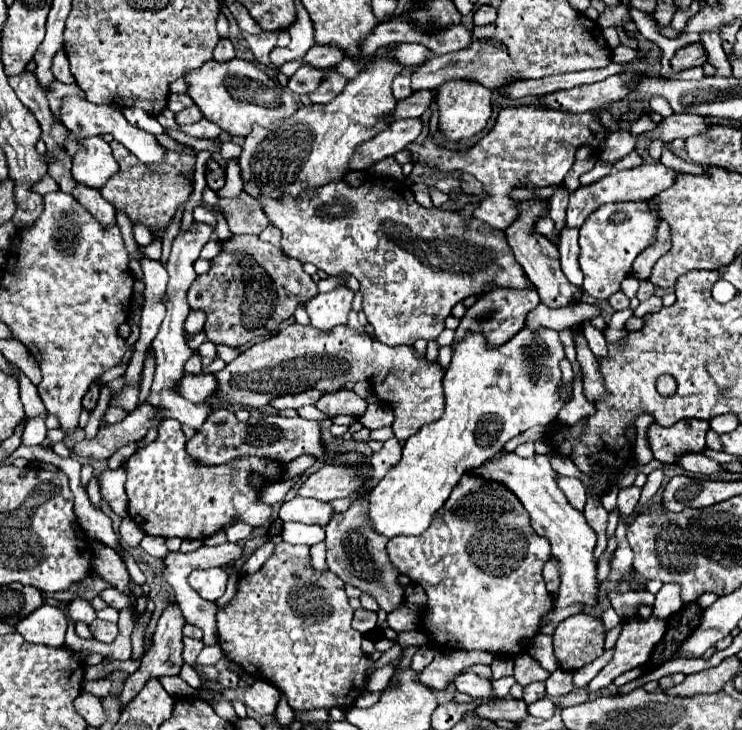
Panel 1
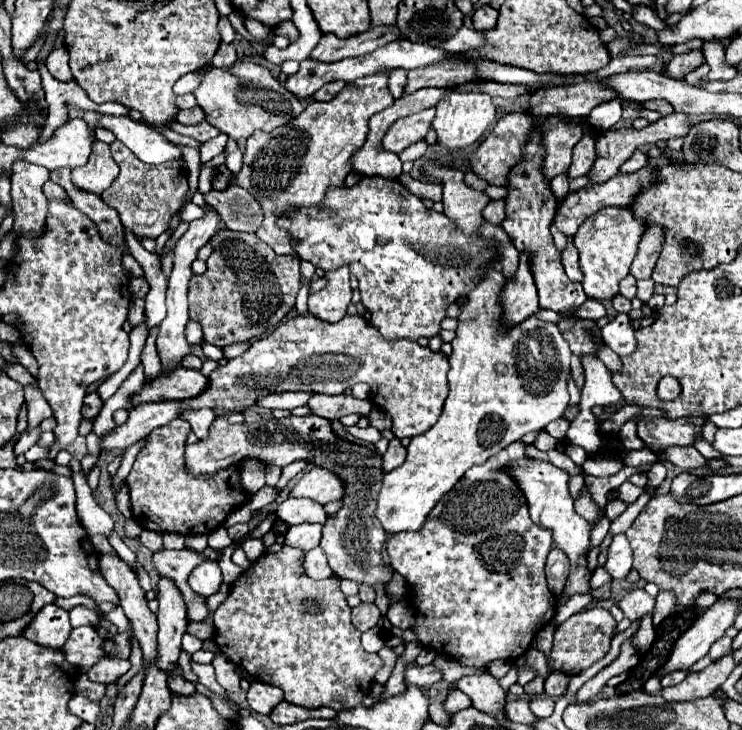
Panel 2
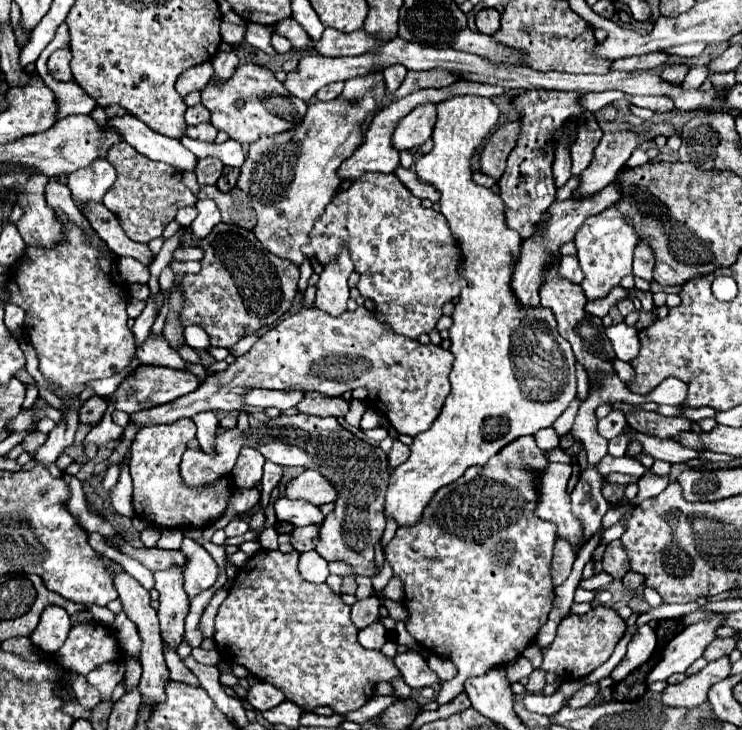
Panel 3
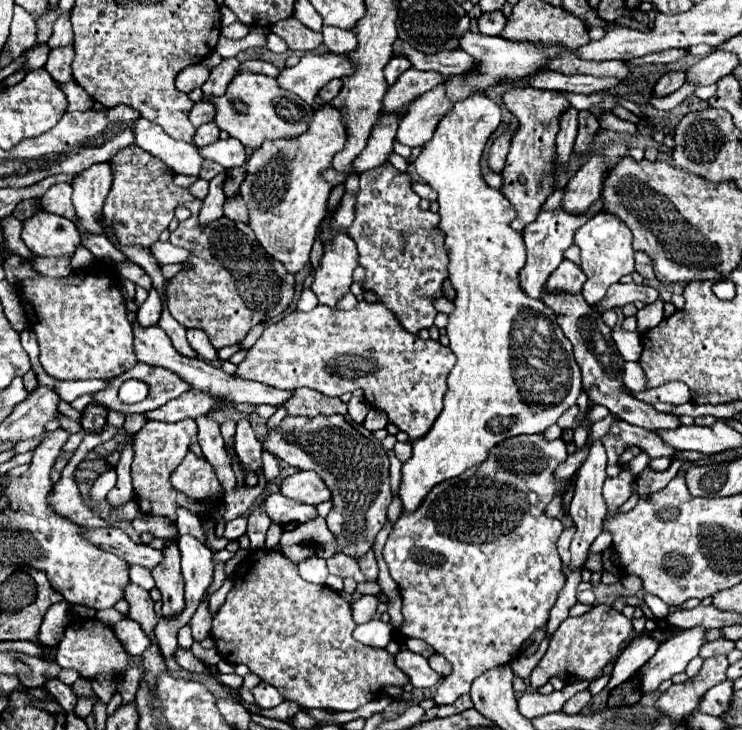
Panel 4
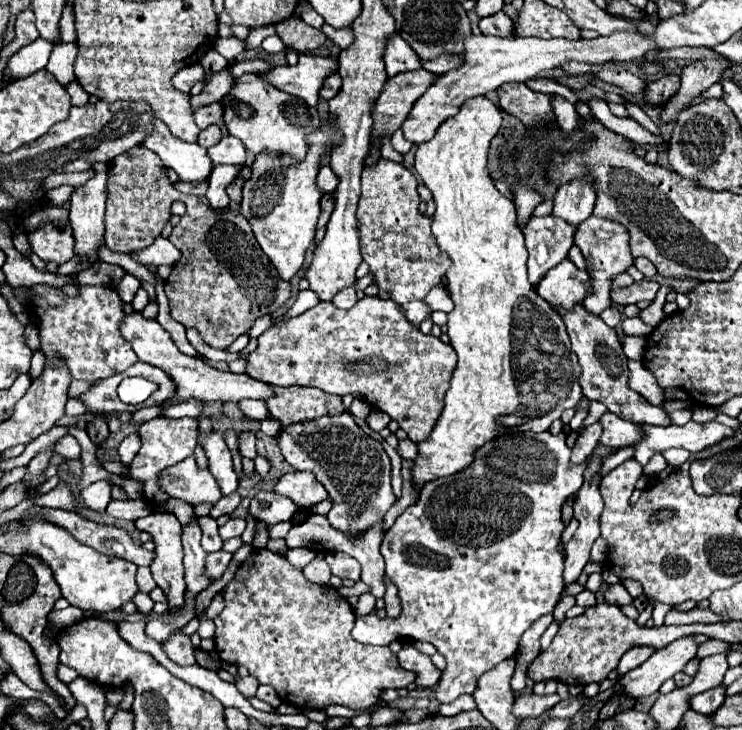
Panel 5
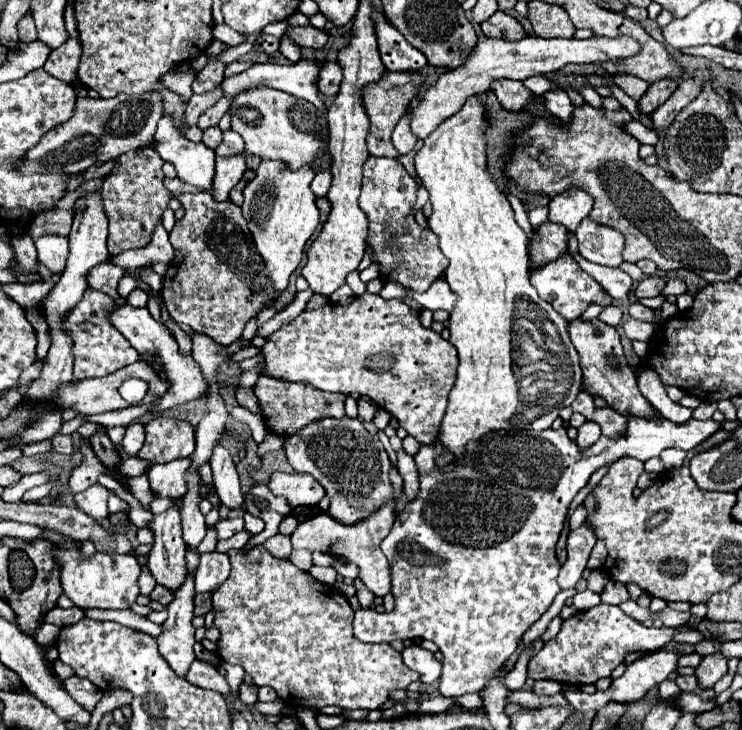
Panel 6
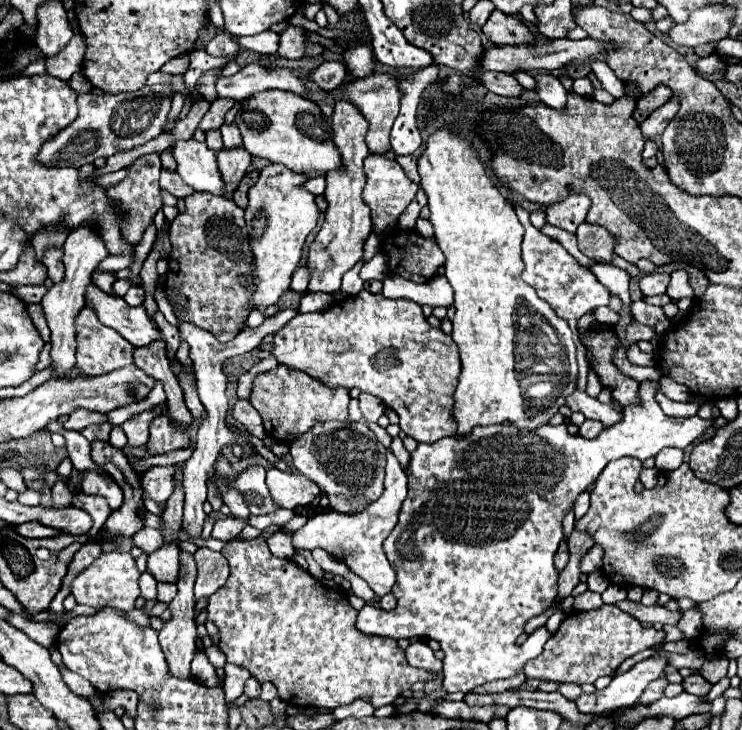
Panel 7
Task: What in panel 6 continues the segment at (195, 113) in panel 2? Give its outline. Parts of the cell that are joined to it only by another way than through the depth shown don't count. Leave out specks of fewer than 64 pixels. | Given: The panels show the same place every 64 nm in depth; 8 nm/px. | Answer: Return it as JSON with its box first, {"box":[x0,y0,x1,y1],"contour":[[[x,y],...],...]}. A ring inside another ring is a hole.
{"box":[198,98,230,131],"contour":[[[228,98],[218,100],[214,106],[210,106],[206,112],[200,114],[198,126],[202,128],[202,131],[206,130],[206,128],[210,128],[210,126],[218,126],[220,118],[228,112],[228,108],[230,108],[230,100],[228,100]]]}

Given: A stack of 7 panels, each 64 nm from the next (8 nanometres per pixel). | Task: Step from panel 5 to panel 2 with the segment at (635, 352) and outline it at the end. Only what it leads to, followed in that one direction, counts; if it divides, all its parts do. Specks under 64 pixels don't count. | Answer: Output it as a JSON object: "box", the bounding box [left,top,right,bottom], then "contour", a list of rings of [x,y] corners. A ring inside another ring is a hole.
{"box":[602,314,636,356],"contour":[[[618,314],[614,320],[610,320],[602,328],[602,340],[618,354],[618,356],[628,356],[636,350],[636,338],[634,338],[634,328],[630,326],[628,314]]]}

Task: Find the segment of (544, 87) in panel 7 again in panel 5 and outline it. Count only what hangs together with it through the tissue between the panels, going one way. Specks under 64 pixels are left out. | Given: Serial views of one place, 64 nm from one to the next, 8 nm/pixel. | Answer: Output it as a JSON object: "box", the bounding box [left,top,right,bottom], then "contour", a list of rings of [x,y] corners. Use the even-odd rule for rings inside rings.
{"box":[552,96,578,136],"contour":[[[554,96],[552,106],[554,106],[556,122],[562,128],[562,134],[572,136],[576,132],[576,128],[578,128],[578,112],[576,112],[576,108],[570,102],[566,102],[564,98],[560,98],[560,96]]]}

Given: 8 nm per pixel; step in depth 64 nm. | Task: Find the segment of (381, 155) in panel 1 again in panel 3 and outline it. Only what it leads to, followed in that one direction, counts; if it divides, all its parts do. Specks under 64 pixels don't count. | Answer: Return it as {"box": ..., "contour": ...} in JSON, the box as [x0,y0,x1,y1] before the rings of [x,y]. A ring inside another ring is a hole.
{"box":[392,102,436,150],"contour":[[[428,102],[418,106],[398,122],[392,134],[392,146],[396,150],[422,146],[432,136],[434,124],[436,124],[436,104]]]}

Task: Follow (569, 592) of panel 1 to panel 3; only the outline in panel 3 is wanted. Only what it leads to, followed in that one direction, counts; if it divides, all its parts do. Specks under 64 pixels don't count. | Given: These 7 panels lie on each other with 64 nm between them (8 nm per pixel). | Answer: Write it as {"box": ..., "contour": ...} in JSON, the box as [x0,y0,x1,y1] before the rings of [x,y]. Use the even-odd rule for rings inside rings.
{"box":[536,464,580,548],"contour":[[[548,464],[548,468],[542,468],[540,480],[538,480],[538,492],[540,498],[536,502],[536,516],[540,520],[548,520],[556,524],[558,538],[564,538],[570,542],[572,548],[580,544],[580,520],[572,514],[570,506],[570,494],[566,490],[568,480],[572,476],[570,464]]]}

